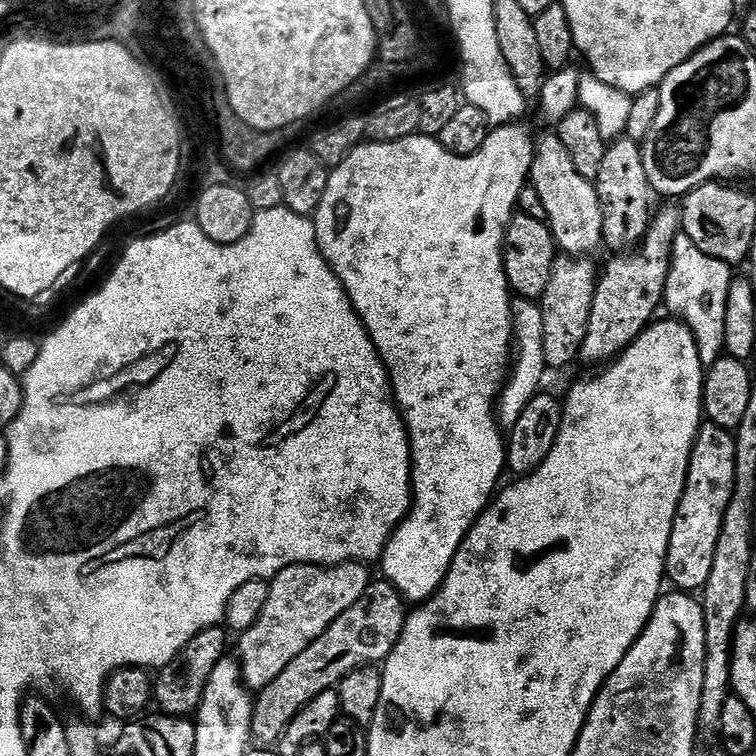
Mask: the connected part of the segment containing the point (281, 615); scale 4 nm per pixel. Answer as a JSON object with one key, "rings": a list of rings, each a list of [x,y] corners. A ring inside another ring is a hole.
{"rings":[[[347,560],[344,564],[295,564],[286,566],[286,570],[273,576],[268,585],[270,598],[266,598],[266,606],[262,606],[258,622],[254,622],[254,626],[239,637],[238,659],[244,683],[249,689],[259,690],[270,686],[270,682],[274,682],[274,678],[278,678],[278,674],[282,674],[282,670],[286,670],[286,666],[290,666],[290,662],[302,654],[302,650],[312,645],[337,618],[346,614],[346,610],[350,610],[350,606],[354,606],[354,602],[366,594],[366,586],[372,583],[374,576],[368,571],[369,565]]]}

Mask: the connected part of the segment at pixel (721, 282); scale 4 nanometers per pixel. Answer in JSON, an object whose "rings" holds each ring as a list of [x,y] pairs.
{"rings":[[[683,232],[677,236],[672,246],[670,274],[666,278],[664,304],[675,319],[683,320],[696,339],[700,361],[706,366],[725,355],[726,338],[726,298],[734,279],[733,269],[710,254],[702,254],[690,238]]]}

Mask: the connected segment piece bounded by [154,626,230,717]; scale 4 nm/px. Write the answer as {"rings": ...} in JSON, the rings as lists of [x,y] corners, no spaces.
{"rings":[[[223,627],[207,628],[190,642],[186,642],[177,656],[169,664],[159,669],[154,676],[154,704],[163,715],[191,717],[200,708],[202,694],[206,694],[206,682],[210,682],[210,674],[214,666],[222,662],[229,655],[228,652],[229,633]]]}

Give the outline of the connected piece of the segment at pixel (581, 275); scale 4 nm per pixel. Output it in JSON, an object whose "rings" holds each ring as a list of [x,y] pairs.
{"rings":[[[563,254],[557,255],[556,265],[554,266],[554,274],[550,274],[550,282],[546,286],[546,294],[541,296],[538,303],[542,310],[542,350],[546,354],[546,362],[548,368],[564,368],[567,364],[577,363],[580,360],[580,351],[582,350],[582,342],[586,342],[586,326],[590,326],[590,306],[594,302],[594,294],[596,293],[596,281],[598,279],[598,268],[592,265],[593,261],[588,258],[581,258],[578,256],[565,256]]]}

